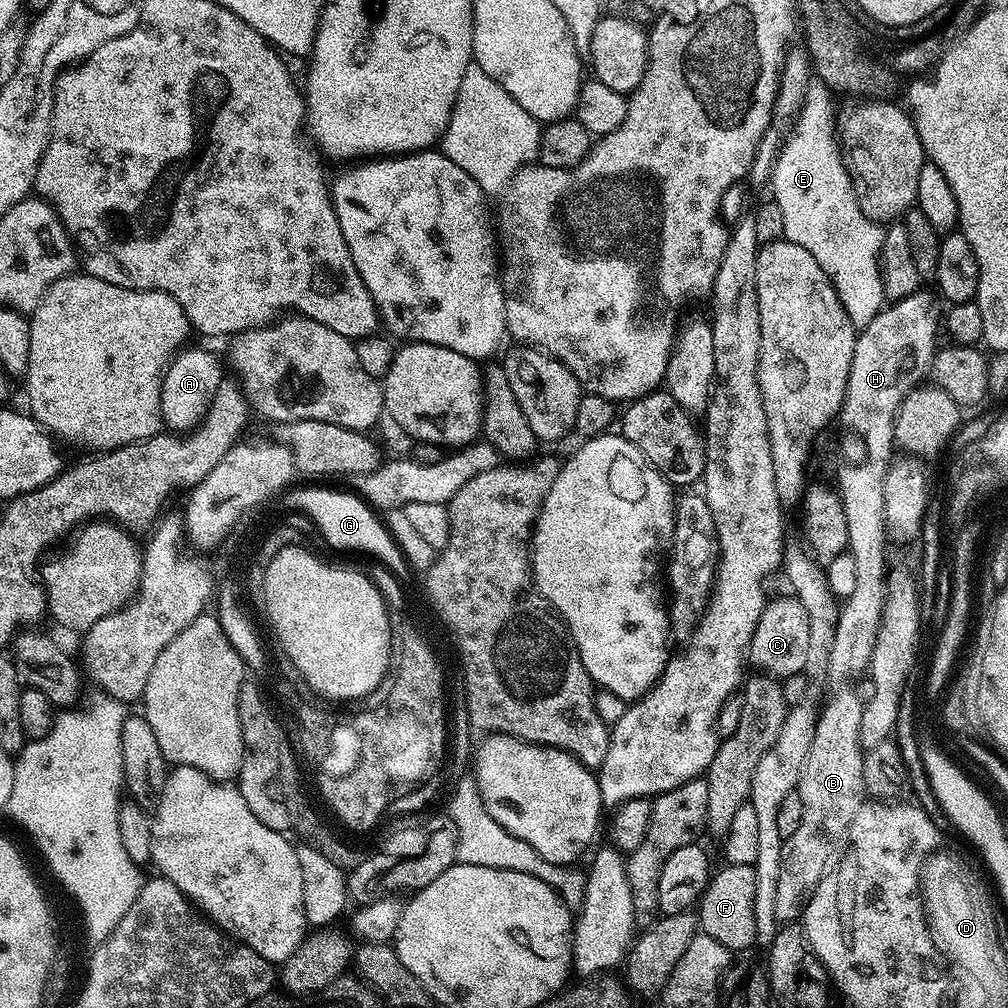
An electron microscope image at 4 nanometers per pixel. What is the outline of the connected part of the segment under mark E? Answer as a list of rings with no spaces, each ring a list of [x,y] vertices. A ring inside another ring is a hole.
[[[816,78],[809,83],[808,89],[804,94],[804,100],[800,103],[800,109],[794,116],[796,125],[793,126],[792,133],[789,136],[785,135],[783,137],[776,159],[770,169],[770,177],[772,176],[772,192],[770,192],[770,196],[771,199],[776,201],[778,210],[782,210],[783,239],[794,242],[798,246],[802,246],[802,250],[810,250],[810,254],[814,254],[818,266],[822,266],[822,270],[828,275],[832,285],[836,287],[836,293],[844,304],[844,309],[850,318],[850,322],[859,330],[867,326],[886,304],[884,299],[884,279],[880,276],[880,247],[884,245],[885,229],[877,221],[866,218],[866,214],[862,214],[862,210],[858,206],[858,198],[856,197],[856,192],[852,189],[852,179],[848,176],[848,166],[844,163],[842,145],[838,139],[838,116],[836,120],[836,108],[832,105],[832,99],[834,99],[833,93],[829,91],[829,88],[823,81]]]

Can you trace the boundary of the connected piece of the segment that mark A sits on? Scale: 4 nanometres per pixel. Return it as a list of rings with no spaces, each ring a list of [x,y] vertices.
[[[191,346],[177,352],[164,372],[160,391],[160,419],[163,427],[172,434],[187,434],[199,428],[221,379],[220,364],[214,353]]]

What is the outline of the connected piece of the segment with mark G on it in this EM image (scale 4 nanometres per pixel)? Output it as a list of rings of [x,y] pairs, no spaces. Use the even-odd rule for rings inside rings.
[[[312,486],[295,488],[283,495],[283,507],[308,516],[332,547],[372,554],[375,561],[390,569],[400,581],[405,581],[411,576],[412,570],[385,523],[359,495]]]

